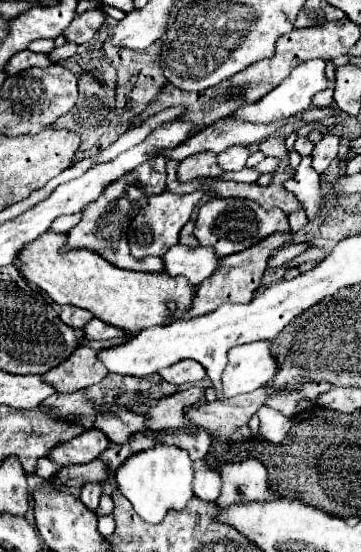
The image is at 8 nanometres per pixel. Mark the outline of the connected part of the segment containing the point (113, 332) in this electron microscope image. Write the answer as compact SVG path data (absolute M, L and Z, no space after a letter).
M91 318L91 322L87 324L87 328L83 328L83 332L85 332L87 340L109 340L109 338L117 338L117 336L125 334L123 330L119 330L111 324L105 324L99 318Z

